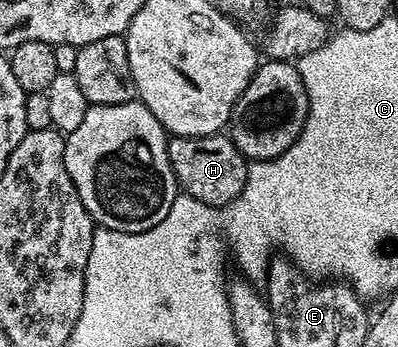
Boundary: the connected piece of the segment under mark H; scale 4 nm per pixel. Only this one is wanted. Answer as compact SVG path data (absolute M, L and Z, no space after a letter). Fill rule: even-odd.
M222 133L199 137L171 136L166 146L174 178L185 196L194 197L205 205L225 207L235 201L240 191L244 191L248 161L229 136Z

